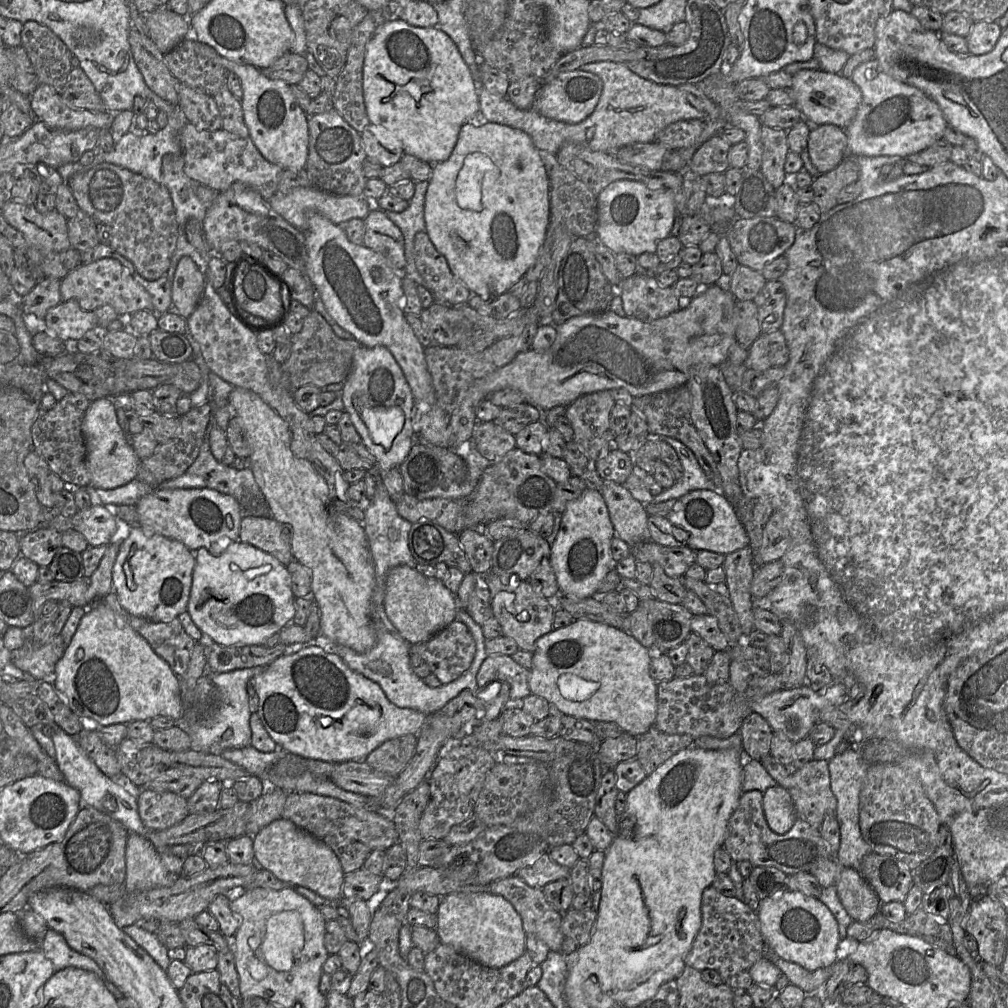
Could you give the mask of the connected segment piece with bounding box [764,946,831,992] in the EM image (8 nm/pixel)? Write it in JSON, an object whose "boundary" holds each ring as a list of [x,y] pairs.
{"boundary":[[[765,946],[764,956],[781,970],[782,974],[790,981],[790,984],[800,987],[805,992],[811,992],[819,987],[826,986],[826,982],[831,975],[831,968],[829,967],[815,971],[807,970],[799,964],[784,960],[767,946]]]}

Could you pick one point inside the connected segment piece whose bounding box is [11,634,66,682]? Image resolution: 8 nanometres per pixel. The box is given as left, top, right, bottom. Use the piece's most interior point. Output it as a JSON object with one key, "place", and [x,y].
{"place":[39,663]}

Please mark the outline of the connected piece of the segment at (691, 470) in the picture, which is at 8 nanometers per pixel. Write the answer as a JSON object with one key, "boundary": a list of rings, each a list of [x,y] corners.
{"boundary":[[[669,436],[659,437],[676,451],[683,467],[683,476],[674,485],[663,490],[654,497],[654,503],[666,502],[670,499],[679,499],[695,490],[716,490],[715,484],[705,475],[694,453],[680,441]]]}

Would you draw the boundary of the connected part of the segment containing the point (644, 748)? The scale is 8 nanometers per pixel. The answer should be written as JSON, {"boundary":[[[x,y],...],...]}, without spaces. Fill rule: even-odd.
{"boundary":[[[654,728],[638,737],[637,760],[650,775],[678,751],[693,746],[694,738],[687,734],[666,734]]]}

